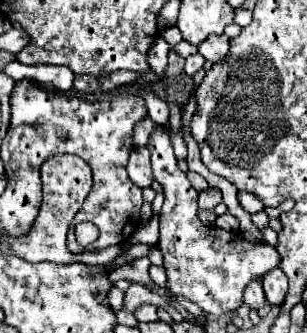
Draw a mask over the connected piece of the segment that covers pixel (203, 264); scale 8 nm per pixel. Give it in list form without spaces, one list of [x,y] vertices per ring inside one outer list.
[[[156,126],[148,140],[148,150],[152,156],[154,180],[162,184],[166,196],[160,218],[158,246],[163,255],[168,292],[196,302],[206,314],[220,316],[236,310],[242,304],[242,290],[248,282],[264,276],[270,268],[280,264],[278,252],[270,244],[252,244],[238,232],[226,232],[218,226],[204,226],[198,220],[198,192],[178,168],[166,126]]]

